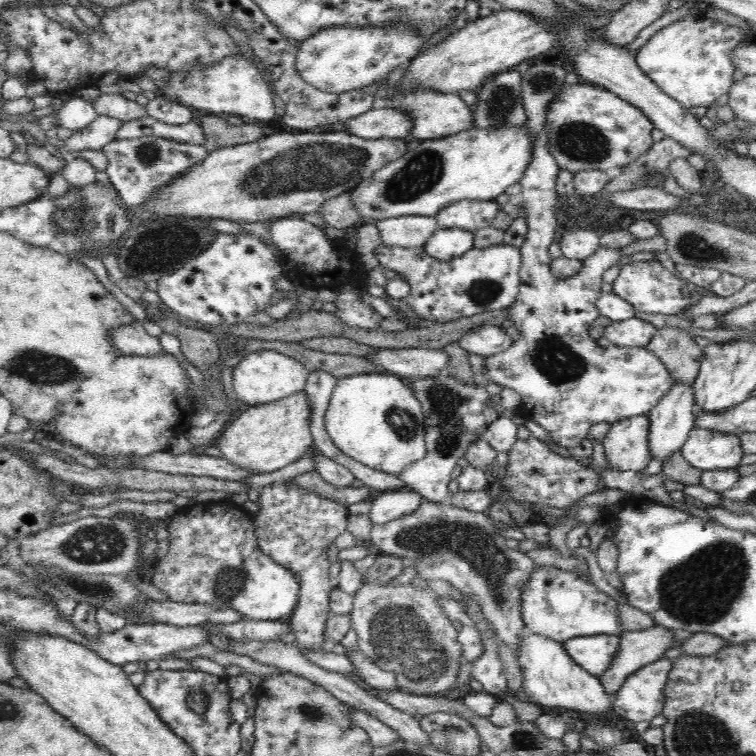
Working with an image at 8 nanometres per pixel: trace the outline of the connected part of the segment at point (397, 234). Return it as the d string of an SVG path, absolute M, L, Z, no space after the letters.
M400 216L374 222L384 246L416 248L425 242L438 229L434 216Z

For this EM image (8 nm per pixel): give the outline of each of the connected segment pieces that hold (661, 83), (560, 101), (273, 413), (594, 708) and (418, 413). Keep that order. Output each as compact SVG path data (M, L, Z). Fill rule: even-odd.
M688 15L682 20L677 20L658 32L655 32L642 48L638 48L635 60L639 68L648 76L667 96L674 98L684 109L692 107L710 107L715 101L724 95L728 95L733 84L733 74L737 69L732 63L730 52L736 46L750 44L755 39L746 39L751 27L741 28L729 26L720 21L707 17Z
M564 83L564 88L558 92L558 96L550 102L548 108L548 118L545 122L546 133L550 133L550 154L556 159L560 170L569 170L570 172L580 172L580 170L604 170L609 173L618 171L619 168L630 164L641 154L650 150L654 144L652 140L652 131L656 129L652 125L652 120L632 107L626 101L620 99L616 94L606 91L592 83Z
M304 391L271 403L249 406L227 422L213 445L224 454L224 459L246 472L274 472L311 452L310 411Z
M527 630L520 638L517 657L523 674L522 697L542 706L546 711L557 711L559 708L564 708L564 710L578 712L578 714L606 714L611 709L612 697L607 695L599 678L574 661L565 651L563 643L544 638L539 634L531 634L531 631Z
M388 372L364 373L338 379L325 414L325 429L344 454L387 473L399 475L409 464L424 458L427 451L424 440L427 428L420 401L405 379Z

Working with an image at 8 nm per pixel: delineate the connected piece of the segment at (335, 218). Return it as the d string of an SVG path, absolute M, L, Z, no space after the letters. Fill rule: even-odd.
M349 191L329 199L321 207L320 213L322 213L328 226L334 226L338 229L357 226L364 222L363 218L360 217L360 213L354 209Z

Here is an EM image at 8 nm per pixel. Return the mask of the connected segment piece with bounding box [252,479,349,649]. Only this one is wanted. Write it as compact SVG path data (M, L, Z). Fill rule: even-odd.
M288 479L282 484L273 483L258 490L260 509L252 514L258 546L274 563L290 569L300 577L299 599L294 613L287 619L295 633L295 642L304 649L330 649L336 642L325 638L326 620L332 614L329 606L330 592L335 582L330 576L329 547L348 526L347 506L328 497L309 493L308 489Z

